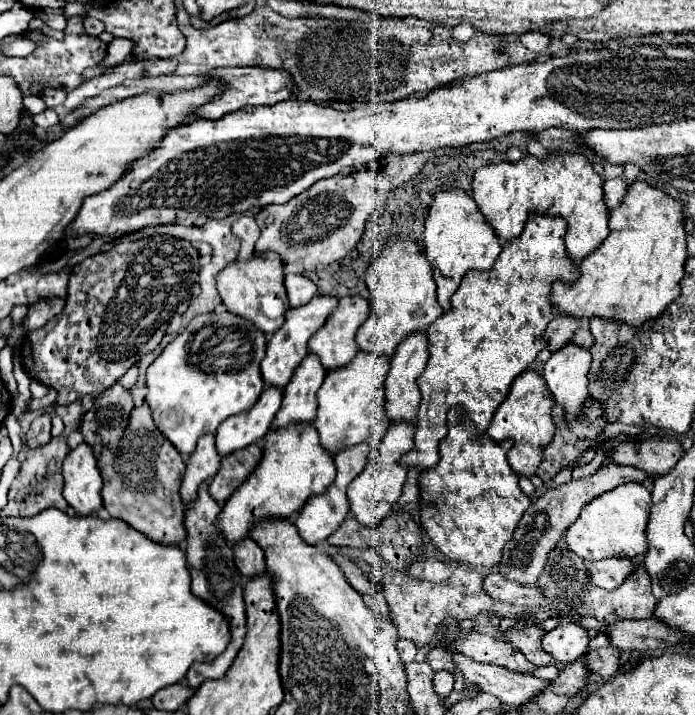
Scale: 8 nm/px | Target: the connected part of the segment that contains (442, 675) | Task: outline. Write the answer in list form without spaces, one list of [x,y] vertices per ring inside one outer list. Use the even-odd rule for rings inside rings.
[[[444,670],[436,672],[434,680],[432,680],[432,688],[436,690],[436,694],[440,698],[448,698],[450,692],[452,692],[452,688],[454,688],[454,676],[448,674],[448,672],[444,672]]]

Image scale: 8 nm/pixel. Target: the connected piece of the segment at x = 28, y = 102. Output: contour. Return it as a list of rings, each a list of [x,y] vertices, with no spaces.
[[[25,95],[23,98],[25,109],[32,115],[39,114],[47,109],[44,101],[38,95]]]

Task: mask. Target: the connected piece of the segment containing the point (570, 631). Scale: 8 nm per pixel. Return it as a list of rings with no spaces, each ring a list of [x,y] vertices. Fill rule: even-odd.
[[[570,622],[570,624],[560,624],[554,630],[546,632],[542,638],[542,648],[554,656],[556,662],[560,664],[570,664],[572,660],[580,658],[586,648],[588,648],[588,632]]]

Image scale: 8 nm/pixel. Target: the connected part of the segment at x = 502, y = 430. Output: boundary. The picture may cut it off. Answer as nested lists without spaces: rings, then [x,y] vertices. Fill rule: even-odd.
[[[534,370],[522,372],[512,382],[512,388],[510,388],[506,400],[494,412],[492,424],[488,424],[486,434],[496,442],[500,442],[504,438],[512,438],[514,446],[508,450],[510,466],[514,468],[514,472],[518,472],[522,476],[536,474],[540,460],[542,460],[542,450],[552,440],[554,420],[552,420],[552,394],[548,392],[546,382]]]

